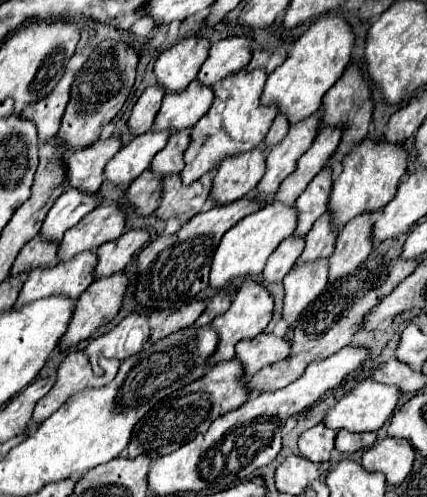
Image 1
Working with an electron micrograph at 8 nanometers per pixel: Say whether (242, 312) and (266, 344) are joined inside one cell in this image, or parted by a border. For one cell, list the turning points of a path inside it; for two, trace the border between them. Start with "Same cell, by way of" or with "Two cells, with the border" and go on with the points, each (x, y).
Two cells, with the border (235, 358), (235, 347), (237, 346), (237, 343), (240, 343), (243, 339), (252, 339), (253, 337), (257, 337), (259, 333), (263, 332)

